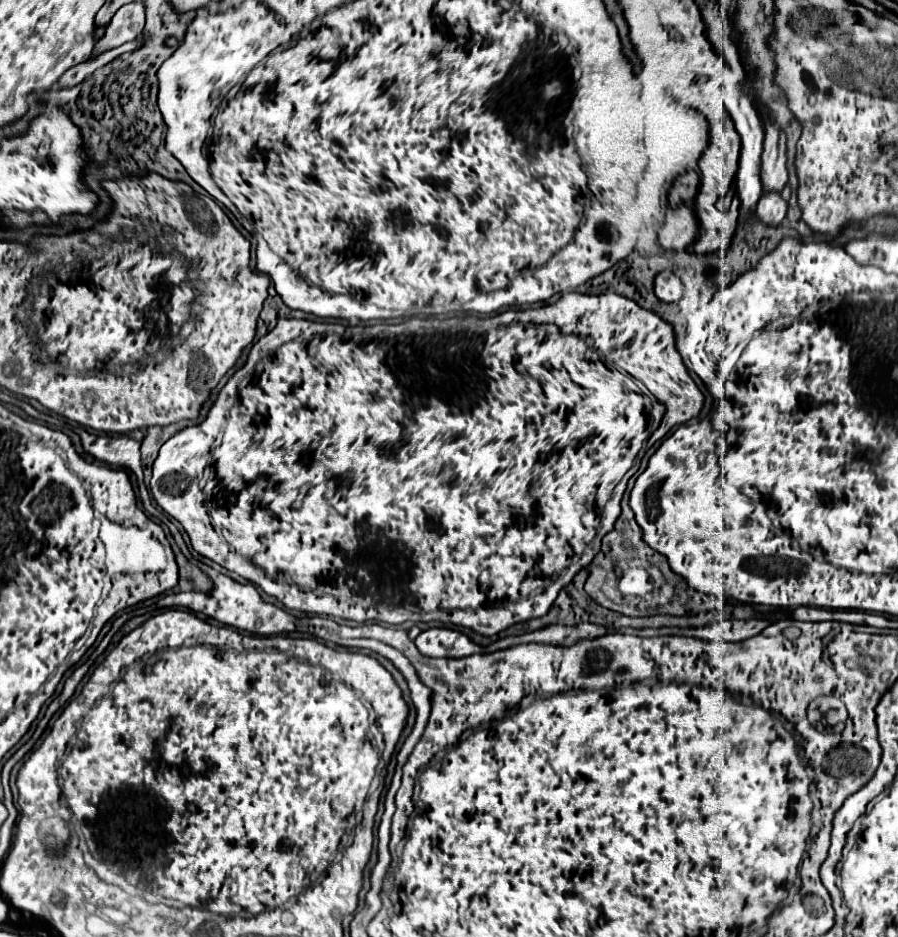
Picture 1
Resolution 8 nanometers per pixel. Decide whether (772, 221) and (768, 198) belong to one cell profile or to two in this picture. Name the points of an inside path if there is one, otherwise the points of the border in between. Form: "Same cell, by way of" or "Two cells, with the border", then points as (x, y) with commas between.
Same cell, by way of (767, 210)

